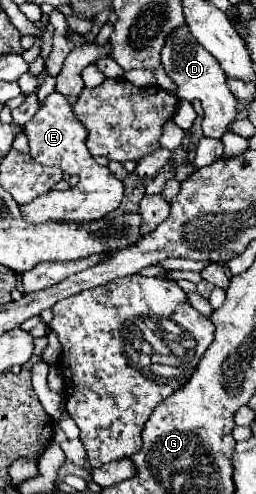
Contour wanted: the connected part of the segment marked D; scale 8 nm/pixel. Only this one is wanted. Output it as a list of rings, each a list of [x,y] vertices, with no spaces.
[[[180,25],[178,29],[174,29],[174,33],[170,33],[170,37],[166,37],[166,45],[162,47],[160,57],[162,57],[162,67],[164,67],[166,75],[176,83],[178,97],[186,99],[186,101],[198,99],[202,103],[204,137],[220,139],[226,133],[226,127],[236,117],[236,97],[230,93],[230,89],[226,85],[226,75],[222,73],[222,67],[218,65],[216,57],[210,55],[202,45],[198,45],[198,41],[194,41],[194,37],[192,37],[190,29],[186,29],[186,25]]]

